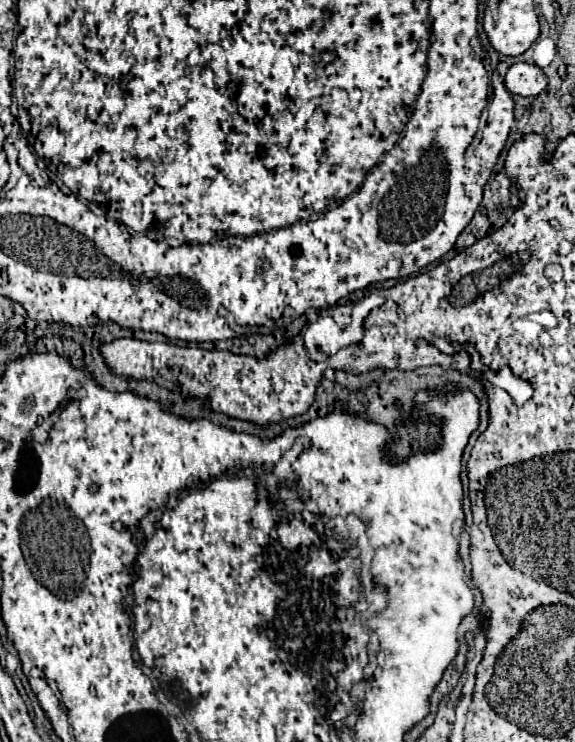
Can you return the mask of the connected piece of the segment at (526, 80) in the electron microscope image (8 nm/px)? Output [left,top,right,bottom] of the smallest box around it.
[504,61,548,97]

